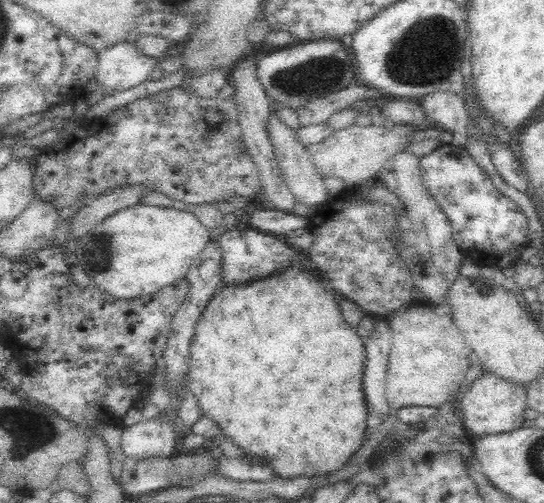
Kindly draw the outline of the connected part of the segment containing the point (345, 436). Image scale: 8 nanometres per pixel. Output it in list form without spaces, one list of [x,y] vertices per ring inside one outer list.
[[[290,265],[264,279],[257,279],[245,284],[226,284],[218,293],[211,295],[210,301],[195,325],[195,332],[189,347],[189,391],[194,394],[202,415],[216,421],[221,429],[221,438],[230,439],[234,445],[244,450],[243,456],[258,458],[266,461],[275,477],[295,478],[298,476],[316,476],[336,478],[345,474],[351,465],[350,455],[358,456],[367,451],[369,443],[362,433],[366,421],[371,422],[370,415],[366,411],[366,401],[362,395],[362,375],[366,363],[364,351],[364,339],[355,329],[346,325],[342,313],[340,313],[339,298],[334,293],[328,292],[324,286],[322,277],[310,275],[302,266]]]

